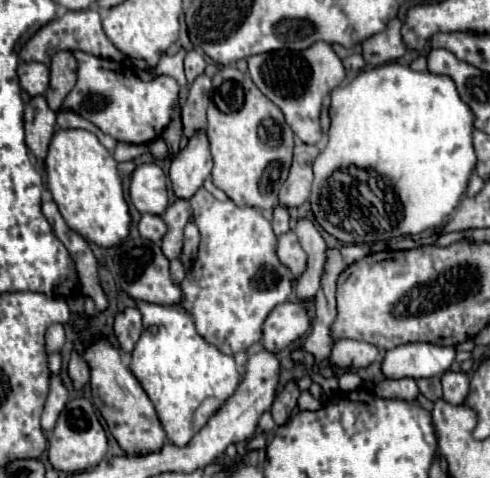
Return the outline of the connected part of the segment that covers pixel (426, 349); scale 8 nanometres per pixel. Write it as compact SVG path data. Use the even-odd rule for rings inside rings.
M406 343L386 353L382 371L390 377L434 377L446 373L456 357L454 347L440 347L432 343Z

